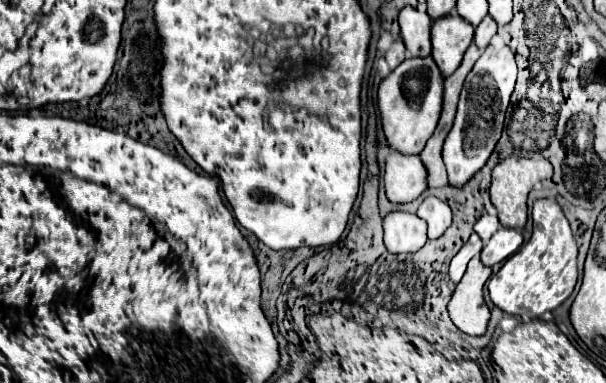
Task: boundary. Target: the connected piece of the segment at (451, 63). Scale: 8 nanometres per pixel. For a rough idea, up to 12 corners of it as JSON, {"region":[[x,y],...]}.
{"region":[[461,16],[435,20],[431,58],[451,76],[473,40]]}

